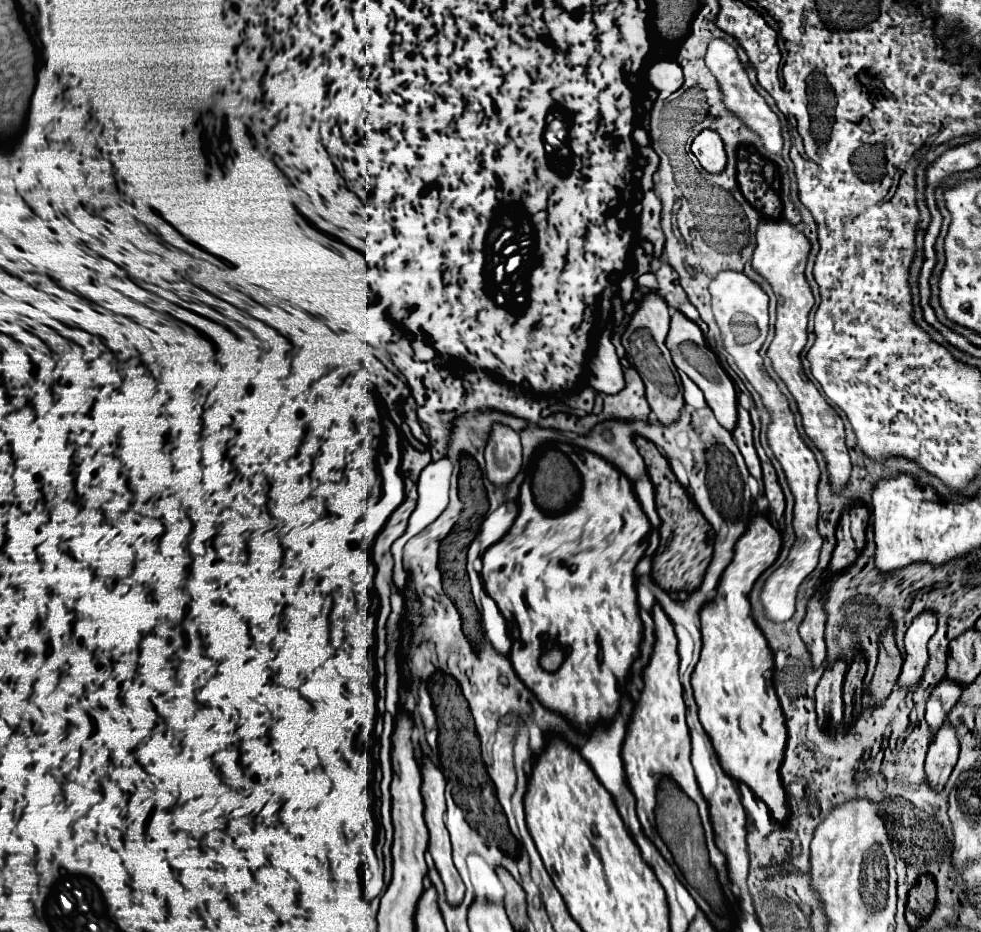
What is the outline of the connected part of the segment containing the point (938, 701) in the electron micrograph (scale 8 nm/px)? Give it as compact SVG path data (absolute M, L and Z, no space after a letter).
M941 679L927 701L927 723L931 729L931 735L937 733L937 729L947 721L947 713L951 711L951 707L957 703L959 695L961 695L963 687L959 687L959 683L951 683L951 679Z

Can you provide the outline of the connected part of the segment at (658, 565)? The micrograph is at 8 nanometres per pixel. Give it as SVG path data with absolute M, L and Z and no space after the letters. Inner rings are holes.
M635 437L635 445L639 447L641 457L645 459L647 475L655 487L657 513L663 521L663 525L659 529L659 535L661 535L659 549L657 549L653 563L651 563L651 577L667 593L697 591L697 587L703 583L705 569L707 569L711 555L713 555L715 531L711 529L707 519L699 513L697 505L687 495L687 491L677 483L667 459L663 459L663 455L657 451L657 447L643 437Z

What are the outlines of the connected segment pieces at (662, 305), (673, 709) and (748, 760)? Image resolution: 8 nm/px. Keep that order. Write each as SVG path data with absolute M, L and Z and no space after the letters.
M649 293L643 303L639 305L637 313L633 315L631 319L631 331L639 331L639 329L647 329L655 343L659 345L665 361L671 361L671 355L669 355L669 349L665 347L665 337L667 337L667 331L669 331L669 307L667 303L655 295L655 293Z
M657 605L653 607L653 621L657 627L657 641L653 647L653 655L649 665L643 673L643 691L641 699L635 707L635 713L629 723L629 731L623 743L623 763L629 787L637 799L637 815L643 827L643 833L655 841L655 783L659 783L659 775L671 775L683 791L697 803L701 817L709 817L707 801L701 795L697 779L691 767L691 743L689 743L689 729L685 723L685 703L683 703L683 687L679 683L679 655L677 655L677 637L673 625L663 609Z
M757 515L747 535L737 541L735 557L725 569L717 597L701 609L703 649L693 671L691 685L699 705L699 719L713 743L721 769L737 783L747 785L761 799L771 817L785 825L789 805L779 767L787 743L787 727L773 687L773 655L763 631L751 619L749 593L759 575L775 563L781 551L781 535L767 517Z

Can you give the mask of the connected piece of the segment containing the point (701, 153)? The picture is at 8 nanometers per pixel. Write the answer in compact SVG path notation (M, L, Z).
M703 129L693 139L691 151L699 159L703 169L707 169L709 173L721 173L725 169L725 163L727 163L725 147L723 147L723 141L719 139L719 135L715 131Z

